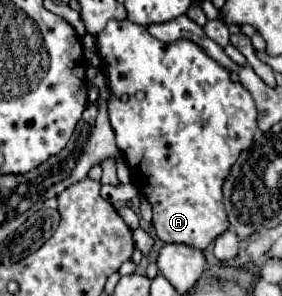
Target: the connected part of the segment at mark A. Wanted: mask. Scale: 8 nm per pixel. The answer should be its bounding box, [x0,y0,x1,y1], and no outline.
[97,19,257,251]

